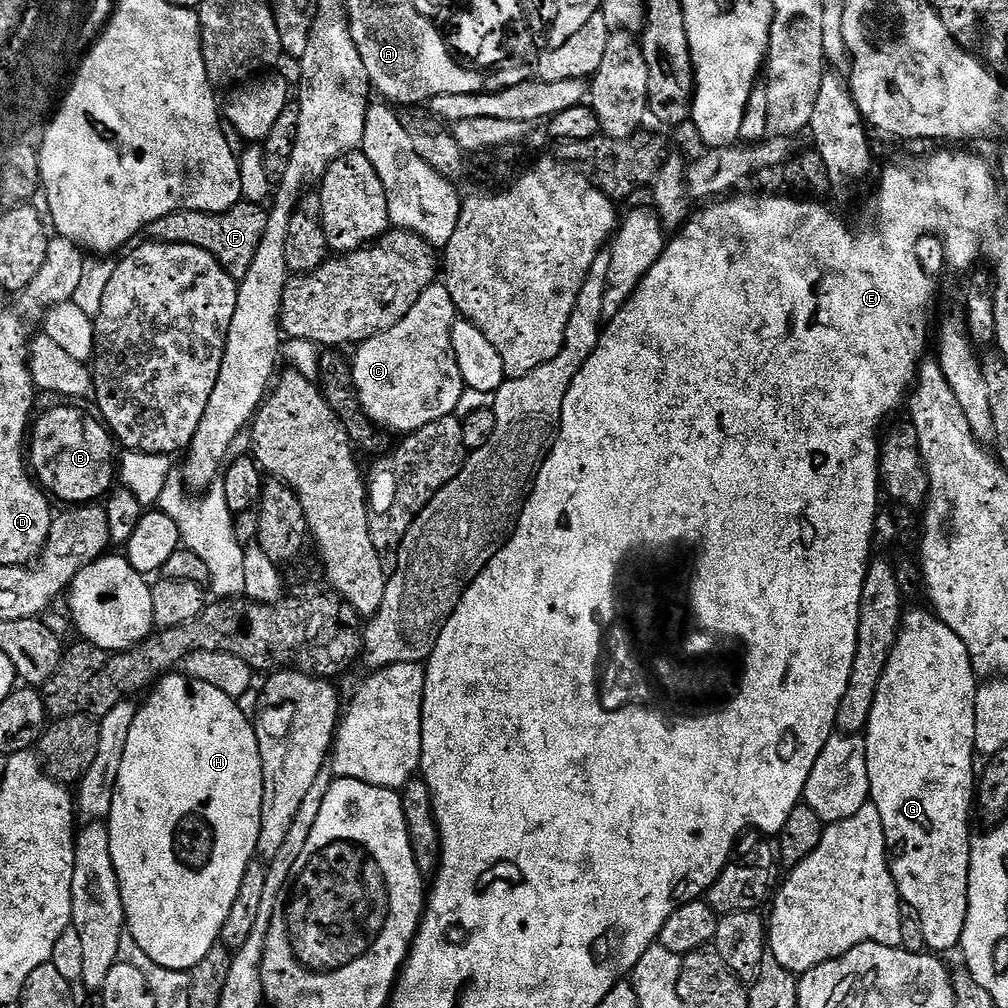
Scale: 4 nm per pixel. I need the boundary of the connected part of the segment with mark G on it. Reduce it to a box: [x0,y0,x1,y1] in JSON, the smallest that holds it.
[864,610,978,954]

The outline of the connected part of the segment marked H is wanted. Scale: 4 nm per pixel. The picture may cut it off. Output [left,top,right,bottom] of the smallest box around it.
[106,674,264,973]

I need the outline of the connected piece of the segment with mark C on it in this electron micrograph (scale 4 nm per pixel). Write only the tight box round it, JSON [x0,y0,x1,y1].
[350,282,465,434]

